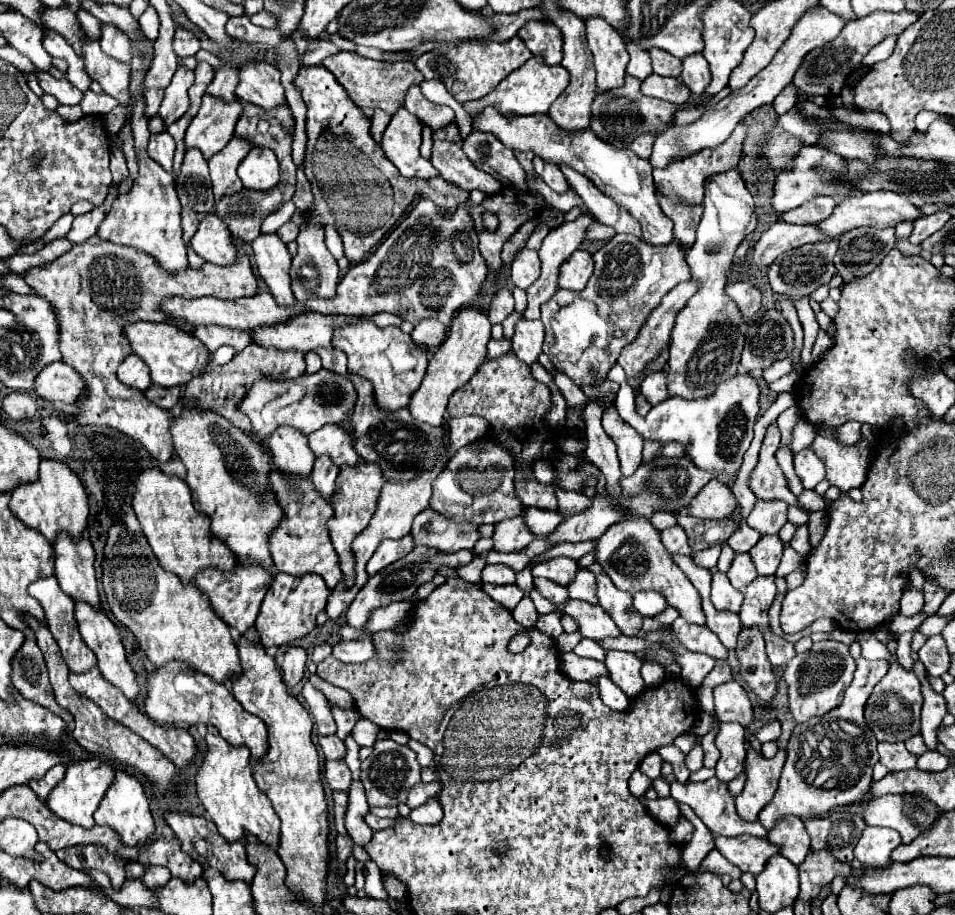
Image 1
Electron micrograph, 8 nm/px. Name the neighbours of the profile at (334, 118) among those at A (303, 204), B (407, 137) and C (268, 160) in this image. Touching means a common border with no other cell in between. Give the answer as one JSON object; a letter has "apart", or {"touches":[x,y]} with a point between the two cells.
{"A":{"touches":[310,187]},"B":{"touches":[400,172]},"C":"apart"}

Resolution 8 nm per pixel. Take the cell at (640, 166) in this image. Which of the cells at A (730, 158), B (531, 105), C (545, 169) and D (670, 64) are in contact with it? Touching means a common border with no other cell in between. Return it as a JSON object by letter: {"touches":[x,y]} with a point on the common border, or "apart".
{"A":{"touches":[653,178]},"B":{"touches":[508,115]},"C":{"touches":[547,161]},"D":"apart"}

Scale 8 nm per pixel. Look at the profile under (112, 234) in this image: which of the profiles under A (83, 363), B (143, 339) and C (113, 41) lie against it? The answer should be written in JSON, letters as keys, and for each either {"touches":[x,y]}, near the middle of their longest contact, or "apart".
{"A":{"touches":[141,251]},"B":"apart","C":{"touches":[132,55]}}

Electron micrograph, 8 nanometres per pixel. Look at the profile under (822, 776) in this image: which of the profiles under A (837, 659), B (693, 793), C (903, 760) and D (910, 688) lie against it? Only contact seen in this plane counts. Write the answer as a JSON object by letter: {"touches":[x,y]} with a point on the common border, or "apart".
{"A":{"touches":[839,704]},"B":{"touches":[762,825]},"C":{"touches":[878,752]},"D":{"touches":[867,700]}}

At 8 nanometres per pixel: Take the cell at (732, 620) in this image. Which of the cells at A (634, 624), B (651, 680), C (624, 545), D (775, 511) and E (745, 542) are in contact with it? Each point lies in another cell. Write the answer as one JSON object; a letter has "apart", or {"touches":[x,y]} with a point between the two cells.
{"A":"apart","B":"apart","C":{"touches":[703,610]},"D":"apart","E":"apart"}

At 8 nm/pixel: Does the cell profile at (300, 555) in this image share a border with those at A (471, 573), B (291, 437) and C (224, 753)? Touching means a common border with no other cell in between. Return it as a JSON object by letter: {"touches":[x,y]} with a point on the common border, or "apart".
{"A":"apart","B":{"touches":[288,475]},"C":"apart"}

